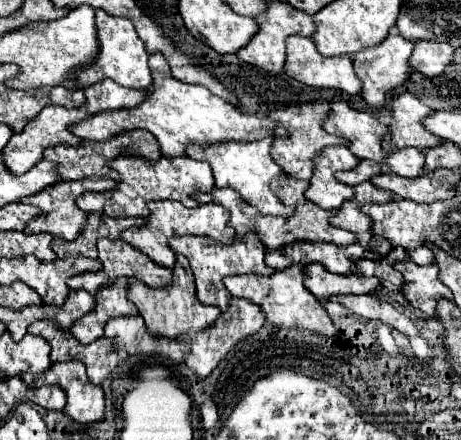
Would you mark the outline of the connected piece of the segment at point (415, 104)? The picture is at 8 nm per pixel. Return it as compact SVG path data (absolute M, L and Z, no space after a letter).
M405 92L405 94L399 94L395 100L393 100L393 118L395 122L389 126L389 138L385 138L385 152L397 152L397 150L403 150L403 148L419 148L419 150L427 150L427 148L435 148L435 146L441 146L443 140L433 136L425 126L423 126L423 120L427 116L431 116L433 110L425 104L421 104L413 94Z

